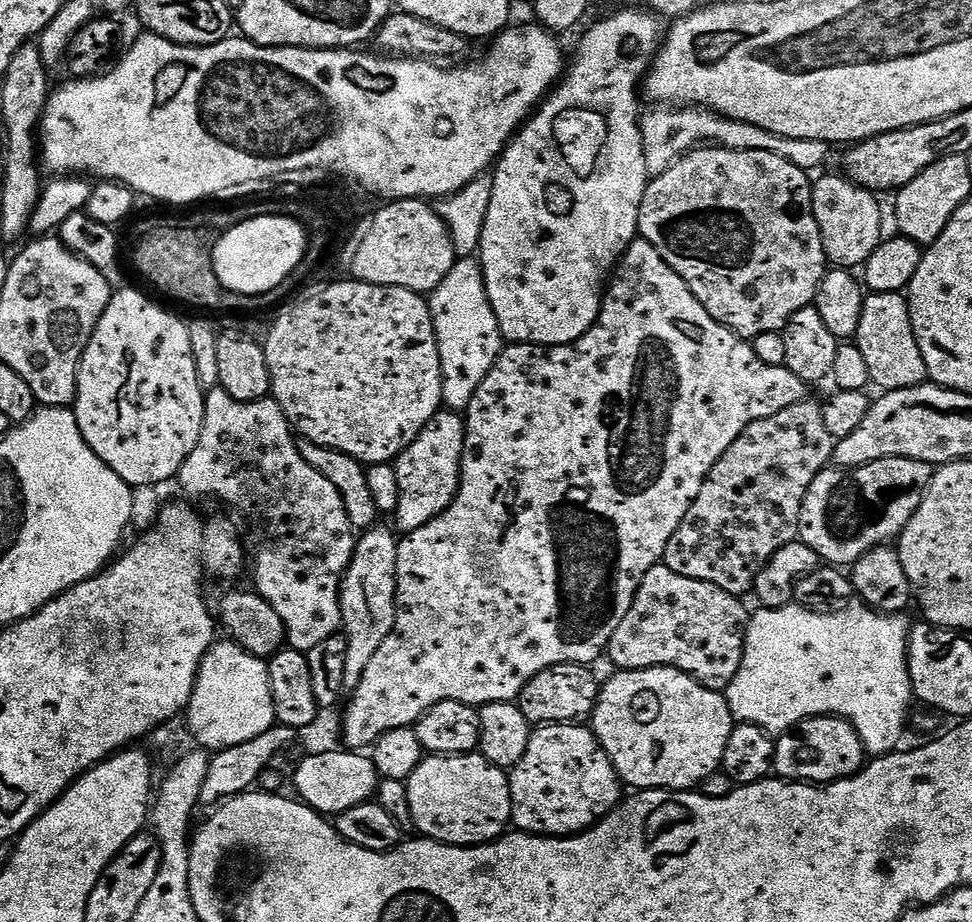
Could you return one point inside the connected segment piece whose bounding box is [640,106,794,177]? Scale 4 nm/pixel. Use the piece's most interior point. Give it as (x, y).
(667, 134)

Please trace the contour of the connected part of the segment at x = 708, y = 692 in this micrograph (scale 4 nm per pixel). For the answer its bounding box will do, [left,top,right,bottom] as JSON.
[590,668,734,790]

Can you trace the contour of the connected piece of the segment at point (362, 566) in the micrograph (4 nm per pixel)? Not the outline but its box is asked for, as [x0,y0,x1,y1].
[340,526,398,690]

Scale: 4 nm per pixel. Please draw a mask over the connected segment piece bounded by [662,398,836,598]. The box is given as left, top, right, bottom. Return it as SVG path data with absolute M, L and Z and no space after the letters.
M805 398L796 404L786 406L778 414L774 414L770 418L753 420L752 425L728 447L726 454L722 454L722 458L718 458L718 462L708 471L708 477L702 482L702 490L698 490L698 498L694 498L690 510L686 510L686 518L682 518L678 530L674 530L674 534L664 551L662 562L667 568L674 570L674 574L682 574L686 578L710 582L714 586L726 590L731 596L744 598L747 592L749 595L753 591L757 574L764 569L764 565L768 563L768 559L778 550L782 550L782 546L793 543L799 537L800 511L802 510L802 502L806 498L806 490L810 486L810 482L814 482L814 478L819 472L829 467L835 450L836 440L830 434L830 430L826 430L826 422L822 422L822 407L819 403L815 404L811 398Z

